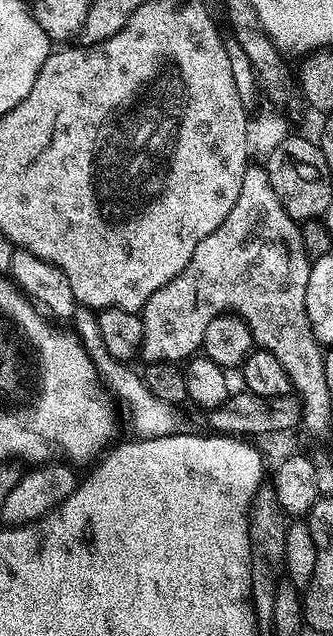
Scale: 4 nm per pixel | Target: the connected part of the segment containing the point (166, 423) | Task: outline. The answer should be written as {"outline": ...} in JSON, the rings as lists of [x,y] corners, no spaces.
{"outline":[[[82,304],[76,305],[73,315],[73,329],[94,360],[100,379],[117,396],[117,393],[119,393],[120,398],[127,404],[127,408],[131,412],[131,422],[135,425],[136,435],[139,438],[160,438],[161,436],[178,434],[184,429],[182,409],[179,406],[169,404],[165,400],[157,400],[157,396],[153,396],[153,392],[149,392],[149,388],[143,382],[138,369],[131,370],[135,368],[132,368],[126,362],[118,362],[116,358],[109,356],[109,348],[105,348],[105,340],[101,336],[99,319],[92,307]]]}

